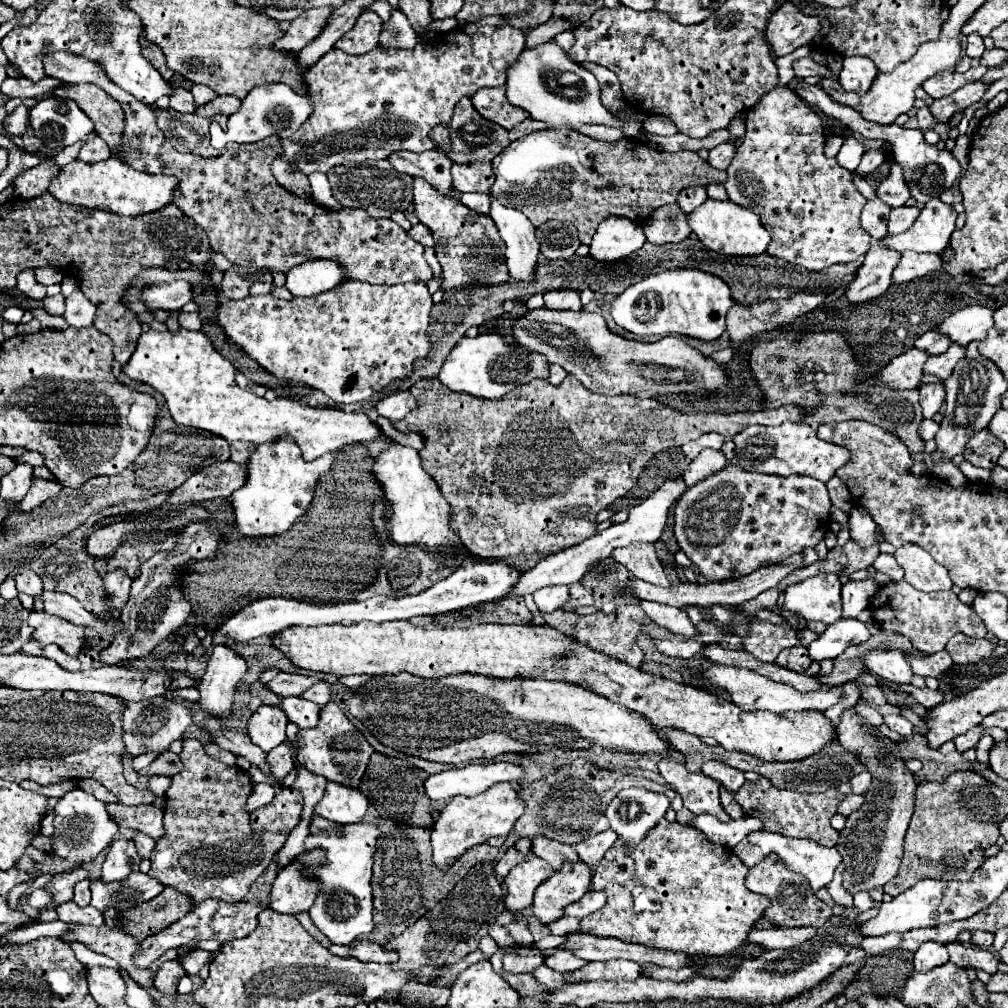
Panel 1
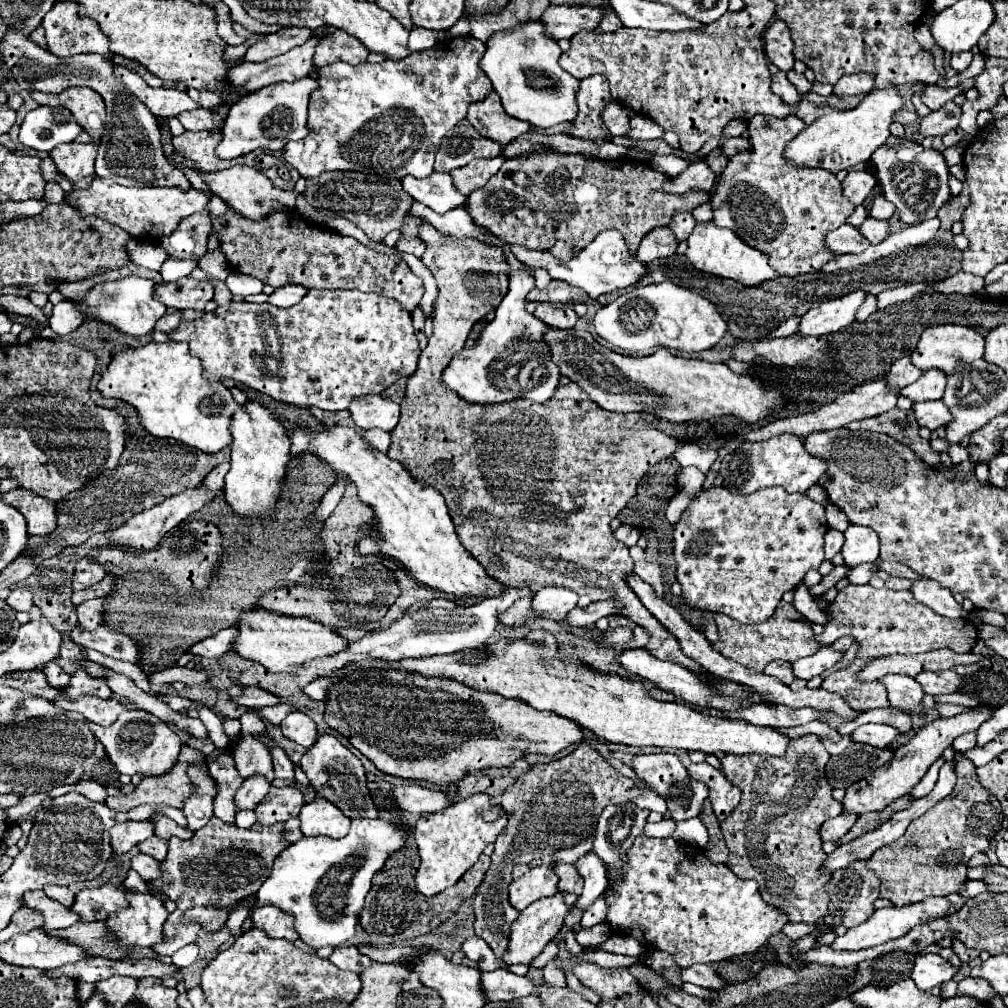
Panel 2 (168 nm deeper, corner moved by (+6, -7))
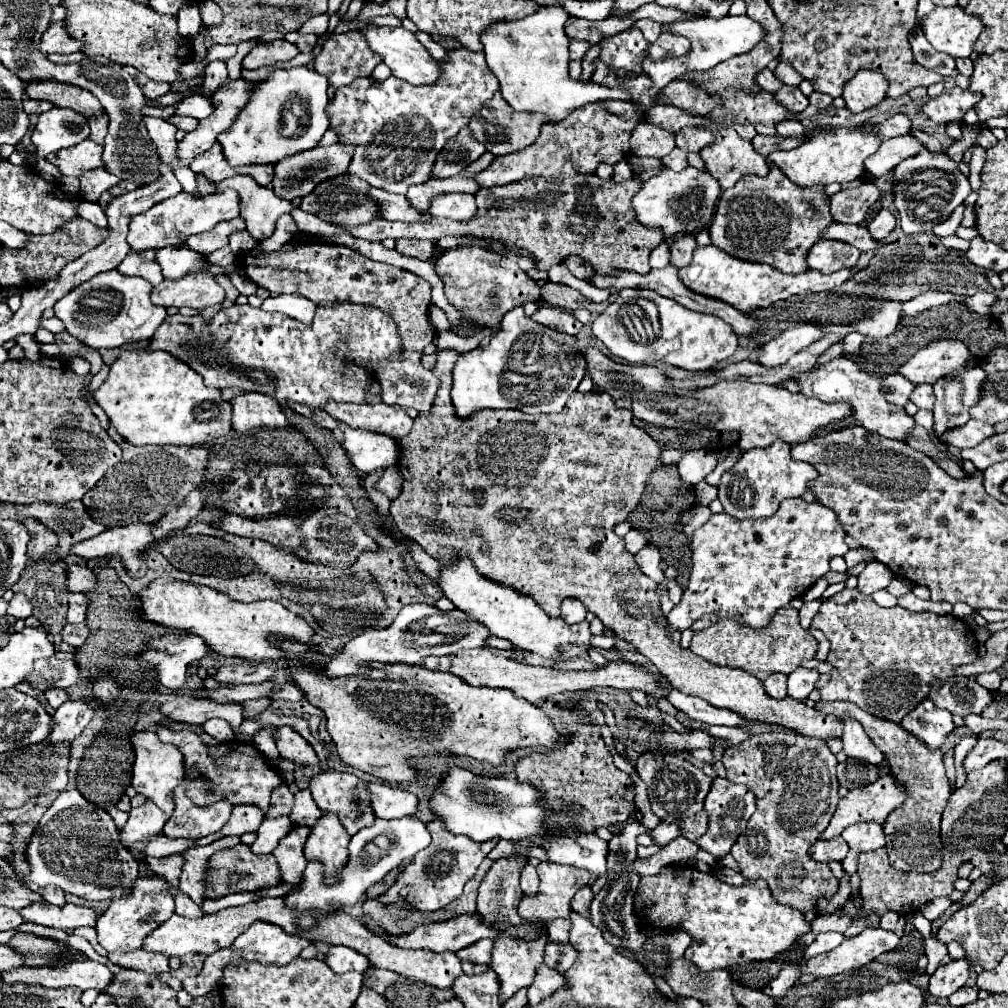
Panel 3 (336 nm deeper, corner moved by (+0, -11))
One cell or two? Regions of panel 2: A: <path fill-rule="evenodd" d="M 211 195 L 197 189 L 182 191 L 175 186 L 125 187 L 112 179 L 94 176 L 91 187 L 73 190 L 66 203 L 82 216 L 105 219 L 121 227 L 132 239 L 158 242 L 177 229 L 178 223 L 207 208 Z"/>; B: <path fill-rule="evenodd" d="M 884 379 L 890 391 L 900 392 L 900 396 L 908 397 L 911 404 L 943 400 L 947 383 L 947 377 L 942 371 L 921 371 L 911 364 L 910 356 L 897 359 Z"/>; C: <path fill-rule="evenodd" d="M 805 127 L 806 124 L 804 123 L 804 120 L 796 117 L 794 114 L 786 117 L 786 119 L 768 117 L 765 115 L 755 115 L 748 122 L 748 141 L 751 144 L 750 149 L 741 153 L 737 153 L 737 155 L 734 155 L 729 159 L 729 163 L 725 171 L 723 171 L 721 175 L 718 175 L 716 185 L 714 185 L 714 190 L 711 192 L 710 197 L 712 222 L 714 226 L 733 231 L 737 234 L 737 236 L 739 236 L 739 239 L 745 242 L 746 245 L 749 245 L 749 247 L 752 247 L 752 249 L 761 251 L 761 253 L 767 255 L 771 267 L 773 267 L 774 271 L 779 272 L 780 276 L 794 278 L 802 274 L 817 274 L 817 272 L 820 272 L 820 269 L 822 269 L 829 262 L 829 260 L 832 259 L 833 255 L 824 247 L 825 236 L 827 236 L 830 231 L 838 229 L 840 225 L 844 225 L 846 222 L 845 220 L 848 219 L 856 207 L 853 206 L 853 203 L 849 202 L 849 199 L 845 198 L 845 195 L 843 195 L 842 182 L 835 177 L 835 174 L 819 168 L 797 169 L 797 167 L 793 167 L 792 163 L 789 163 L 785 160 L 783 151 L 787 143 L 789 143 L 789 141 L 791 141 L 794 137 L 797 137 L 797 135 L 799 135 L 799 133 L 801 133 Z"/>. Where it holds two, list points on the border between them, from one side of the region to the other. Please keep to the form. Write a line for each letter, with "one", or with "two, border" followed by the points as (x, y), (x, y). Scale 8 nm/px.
A: one
B: two, border (923, 371), (912, 382), (900, 392)
C: one

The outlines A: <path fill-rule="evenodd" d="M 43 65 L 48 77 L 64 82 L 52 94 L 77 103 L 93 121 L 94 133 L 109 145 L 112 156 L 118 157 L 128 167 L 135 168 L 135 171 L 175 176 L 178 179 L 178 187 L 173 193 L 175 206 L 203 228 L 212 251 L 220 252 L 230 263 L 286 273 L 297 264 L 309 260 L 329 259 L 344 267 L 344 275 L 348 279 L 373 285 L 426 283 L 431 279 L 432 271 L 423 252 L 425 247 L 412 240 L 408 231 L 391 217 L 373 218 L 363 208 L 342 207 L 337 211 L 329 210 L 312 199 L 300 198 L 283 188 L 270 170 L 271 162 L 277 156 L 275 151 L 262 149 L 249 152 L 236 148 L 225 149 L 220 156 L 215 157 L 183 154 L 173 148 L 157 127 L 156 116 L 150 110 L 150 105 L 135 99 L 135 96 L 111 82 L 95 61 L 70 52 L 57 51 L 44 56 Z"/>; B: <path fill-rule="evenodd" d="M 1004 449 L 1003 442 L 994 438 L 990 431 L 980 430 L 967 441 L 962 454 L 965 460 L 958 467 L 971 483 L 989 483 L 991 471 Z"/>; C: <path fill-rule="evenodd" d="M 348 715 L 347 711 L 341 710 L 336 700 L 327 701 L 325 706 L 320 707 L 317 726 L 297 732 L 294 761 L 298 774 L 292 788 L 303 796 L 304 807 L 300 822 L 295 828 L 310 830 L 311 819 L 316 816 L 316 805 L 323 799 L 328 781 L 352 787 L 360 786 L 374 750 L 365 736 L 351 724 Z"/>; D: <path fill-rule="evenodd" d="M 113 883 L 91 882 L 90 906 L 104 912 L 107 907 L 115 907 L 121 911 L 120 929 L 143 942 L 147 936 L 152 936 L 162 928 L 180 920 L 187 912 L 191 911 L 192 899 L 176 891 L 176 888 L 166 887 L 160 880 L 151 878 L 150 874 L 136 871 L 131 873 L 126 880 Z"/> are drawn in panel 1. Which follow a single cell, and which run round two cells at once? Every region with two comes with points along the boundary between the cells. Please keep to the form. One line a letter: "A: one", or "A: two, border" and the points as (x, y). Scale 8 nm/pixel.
A: two, border (64, 83), (86, 82), (98, 85), (119, 104), (124, 115), (119, 157)
B: two, border (965, 460), (979, 467), (987, 467), (991, 470)
C: two, border (297, 766), (302, 766), (328, 780)
D: two, border (165, 886), (160, 893), (151, 899), (121, 912)

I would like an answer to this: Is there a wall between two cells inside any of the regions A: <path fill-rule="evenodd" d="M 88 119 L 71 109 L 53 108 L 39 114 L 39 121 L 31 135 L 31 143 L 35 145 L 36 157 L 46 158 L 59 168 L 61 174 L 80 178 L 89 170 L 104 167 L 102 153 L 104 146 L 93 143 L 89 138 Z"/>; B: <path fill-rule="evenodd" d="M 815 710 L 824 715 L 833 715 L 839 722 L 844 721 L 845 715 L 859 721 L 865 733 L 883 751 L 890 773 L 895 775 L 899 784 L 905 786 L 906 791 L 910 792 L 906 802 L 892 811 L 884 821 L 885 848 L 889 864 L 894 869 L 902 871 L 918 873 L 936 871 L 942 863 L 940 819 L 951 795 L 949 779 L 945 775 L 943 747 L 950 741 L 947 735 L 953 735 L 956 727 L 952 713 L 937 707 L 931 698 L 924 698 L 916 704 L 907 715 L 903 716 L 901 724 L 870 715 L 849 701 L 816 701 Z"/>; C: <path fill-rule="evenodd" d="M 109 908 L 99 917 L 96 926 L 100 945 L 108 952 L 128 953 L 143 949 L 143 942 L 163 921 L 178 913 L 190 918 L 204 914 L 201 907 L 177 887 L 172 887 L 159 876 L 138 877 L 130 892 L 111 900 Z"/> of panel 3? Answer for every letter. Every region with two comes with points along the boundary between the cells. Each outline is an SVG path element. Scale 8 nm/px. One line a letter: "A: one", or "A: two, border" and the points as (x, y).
A: two, border (87, 139), (85, 138), (71, 146), (58, 148), (45, 157)
B: two, border (900, 726), (912, 732), (932, 749), (942, 748)
C: two, border (165, 881), (167, 890), (174, 900), (175, 912)

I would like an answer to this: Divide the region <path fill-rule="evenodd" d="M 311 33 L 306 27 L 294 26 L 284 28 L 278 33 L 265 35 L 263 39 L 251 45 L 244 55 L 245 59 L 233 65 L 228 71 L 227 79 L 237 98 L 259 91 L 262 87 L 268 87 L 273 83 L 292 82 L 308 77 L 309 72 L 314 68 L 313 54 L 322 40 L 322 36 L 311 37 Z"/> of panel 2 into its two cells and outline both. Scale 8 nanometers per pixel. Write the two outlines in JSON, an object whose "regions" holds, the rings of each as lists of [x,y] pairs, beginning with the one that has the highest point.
{"regions":[[[[290,27],[284,28],[278,33],[265,35],[263,39],[251,45],[245,53],[245,59],[251,63],[259,63],[260,61],[269,60],[285,52],[300,47],[301,44],[307,42],[311,37],[311,30],[306,27]]],[[[322,36],[310,37],[307,42],[300,45],[300,47],[294,47],[283,55],[278,55],[269,60],[260,61],[259,63],[251,63],[246,59],[243,59],[237,65],[233,65],[228,71],[227,79],[230,82],[230,87],[236,94],[237,98],[244,97],[255,91],[259,91],[262,87],[268,87],[269,85],[277,82],[292,82],[296,79],[304,79],[310,75],[313,65],[313,54],[319,42],[321,42]]]]}

